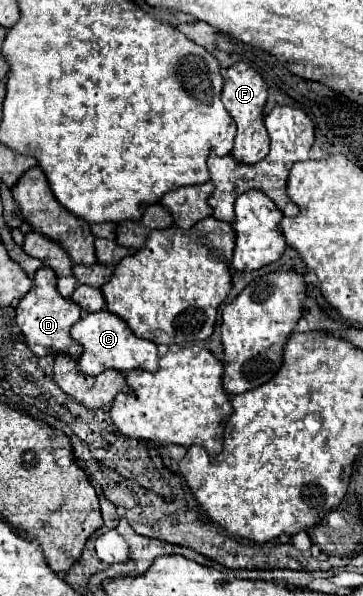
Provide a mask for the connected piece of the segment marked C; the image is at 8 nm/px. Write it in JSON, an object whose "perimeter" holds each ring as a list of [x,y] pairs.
{"perimeter":[[[107,309],[83,315],[71,329],[71,337],[85,347],[85,351],[79,359],[79,369],[85,375],[99,375],[105,369],[117,369],[123,373],[133,371],[133,369],[145,369],[145,371],[159,369],[157,345],[153,341],[135,337],[133,331],[129,329],[129,325]]]}

